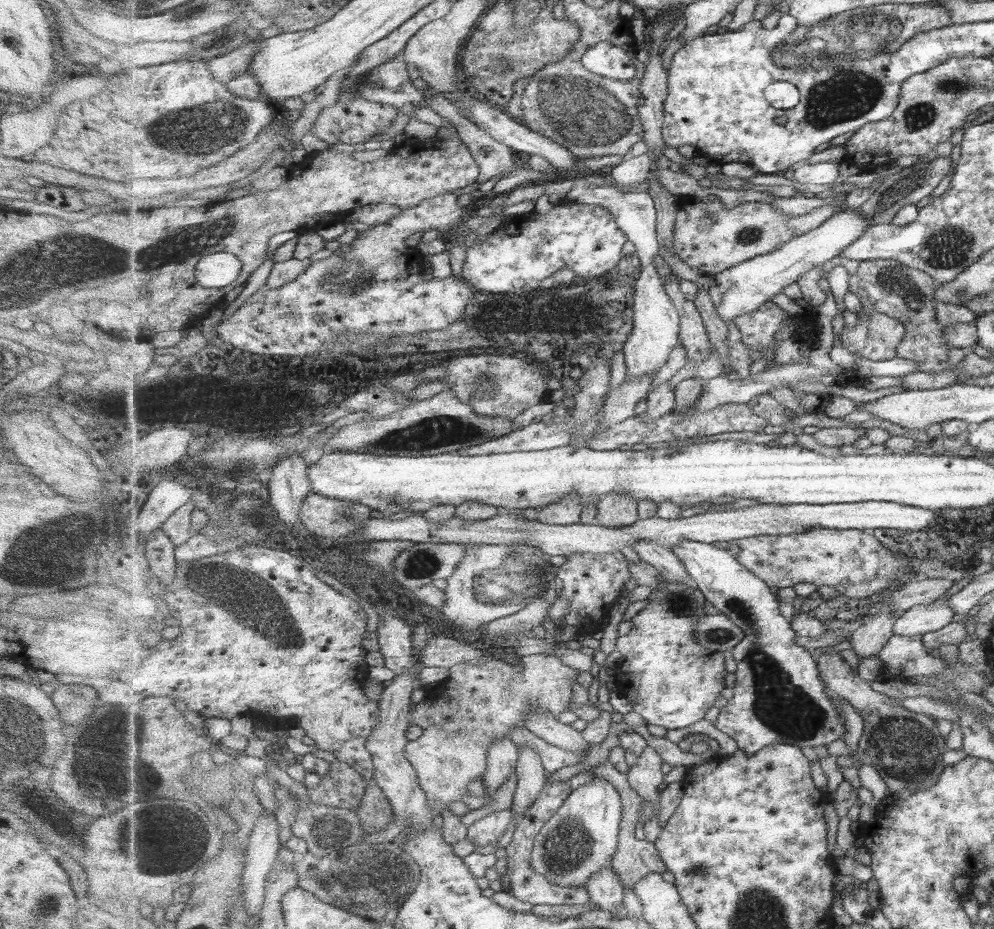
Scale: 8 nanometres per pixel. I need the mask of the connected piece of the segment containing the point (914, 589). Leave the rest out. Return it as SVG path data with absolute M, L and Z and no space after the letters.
M917 578L890 594L893 607L897 610L911 611L920 605L931 605L955 584L957 580L948 578Z

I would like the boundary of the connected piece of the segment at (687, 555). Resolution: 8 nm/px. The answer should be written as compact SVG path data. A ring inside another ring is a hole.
M686 540L673 551L686 564L687 570L696 581L696 588L704 592L705 599L745 631L745 640L732 649L738 666L734 672L734 695L719 710L719 715L713 723L716 728L734 739L738 749L745 750L749 756L775 744L815 748L842 739L847 732L845 720L821 677L818 661L815 661L815 656L805 649L805 646L797 645L796 630L792 628L791 620L781 614L780 601L775 593L771 594L770 586L757 576L757 573L737 560L735 549L719 549L712 544Z

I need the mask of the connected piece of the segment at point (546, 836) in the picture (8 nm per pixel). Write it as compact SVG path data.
M595 778L577 787L537 835L532 867L555 885L586 887L593 875L612 864L620 847L623 814L621 793L608 779Z

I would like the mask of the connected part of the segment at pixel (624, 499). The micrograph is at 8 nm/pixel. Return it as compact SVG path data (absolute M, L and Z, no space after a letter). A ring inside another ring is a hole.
M612 492L598 500L596 520L601 526L621 528L635 524L639 520L639 503L628 494Z

